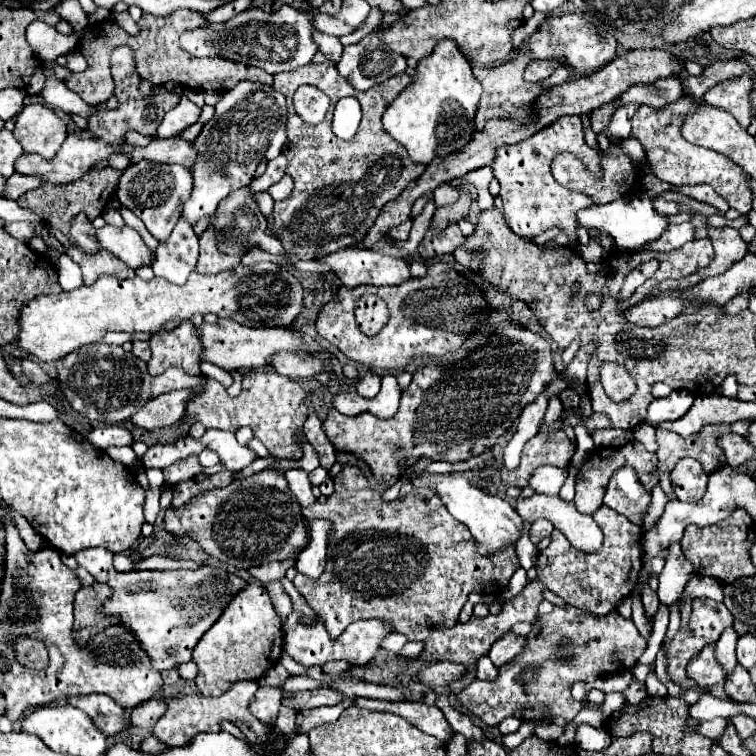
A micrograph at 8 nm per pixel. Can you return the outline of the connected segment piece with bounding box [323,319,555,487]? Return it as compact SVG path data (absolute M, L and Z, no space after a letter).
M497 319L497 323L491 329L493 329L491 339L483 345L477 345L463 361L443 367L421 365L413 373L411 385L401 393L401 405L395 417L379 419L371 413L345 417L339 411L331 409L327 419L323 421L323 431L333 443L335 451L357 455L371 467L371 473L379 485L393 487L399 481L399 477L405 473L405 469L399 467L399 455L395 455L395 451L399 449L403 451L403 455L407 453L407 459L411 459L413 463L421 459L457 463L457 461L467 461L471 455L475 457L491 449L497 443L497 439L521 415L523 407L535 401L535 397L545 389L545 383L551 383L555 377L551 347L545 339L531 333L529 329L517 327L507 319Z

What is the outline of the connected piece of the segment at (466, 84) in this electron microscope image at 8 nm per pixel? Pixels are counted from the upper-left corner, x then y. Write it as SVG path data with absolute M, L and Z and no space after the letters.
M443 39L435 51L415 67L411 83L395 97L383 115L385 131L397 139L415 163L429 165L433 157L445 157L461 149L475 131L475 107L481 97L481 85L471 73L471 65L455 41Z

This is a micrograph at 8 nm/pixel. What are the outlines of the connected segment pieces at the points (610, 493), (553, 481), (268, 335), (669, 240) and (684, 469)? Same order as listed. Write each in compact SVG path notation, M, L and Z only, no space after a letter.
M621 467L609 479L603 503L625 515L631 523L643 525L643 517L649 507L649 493L637 481L637 475L631 471L631 467Z
M545 465L533 473L529 487L533 487L537 493L547 491L545 495L559 495L559 489L563 487L567 475L569 475L567 469L557 469L557 467Z
M219 319L215 325L203 323L197 327L199 341L203 343L203 361L213 363L225 371L237 369L259 369L267 367L267 359L279 351L299 351L303 339L293 329L285 327L245 327L233 319Z
M691 223L669 225L667 231L663 231L663 235L659 239L655 239L655 243L647 243L647 247L643 247L643 251L667 253L667 251L673 251L673 249L679 249L687 241L693 241L693 237L695 237L695 229L693 229Z
M681 459L671 471L671 489L679 501L699 501L707 491L707 473L695 459Z

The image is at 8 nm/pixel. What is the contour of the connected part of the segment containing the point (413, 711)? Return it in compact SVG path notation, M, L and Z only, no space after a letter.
M357 699L357 705L371 709L371 711L389 711L389 713L401 715L409 723L413 723L417 729L421 729L423 733L437 737L443 745L447 745L451 741L451 737L455 735L455 731L447 723L443 711L439 711L435 705L411 703L411 701L391 703L391 701L379 701L379 699Z

